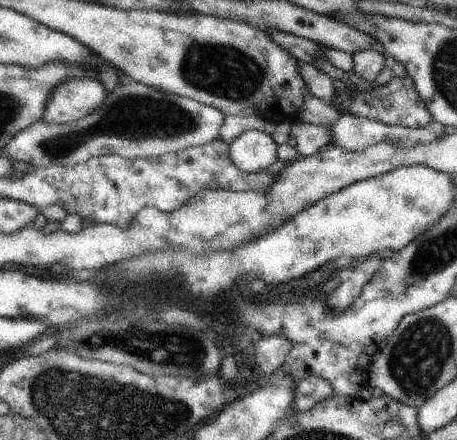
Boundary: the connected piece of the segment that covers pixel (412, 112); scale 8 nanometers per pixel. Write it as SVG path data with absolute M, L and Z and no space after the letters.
M392 77L384 86L375 86L370 90L356 92L354 97L337 94L337 111L339 113L361 116L384 124L422 128L434 121L427 111L425 103L417 93L412 77Z

